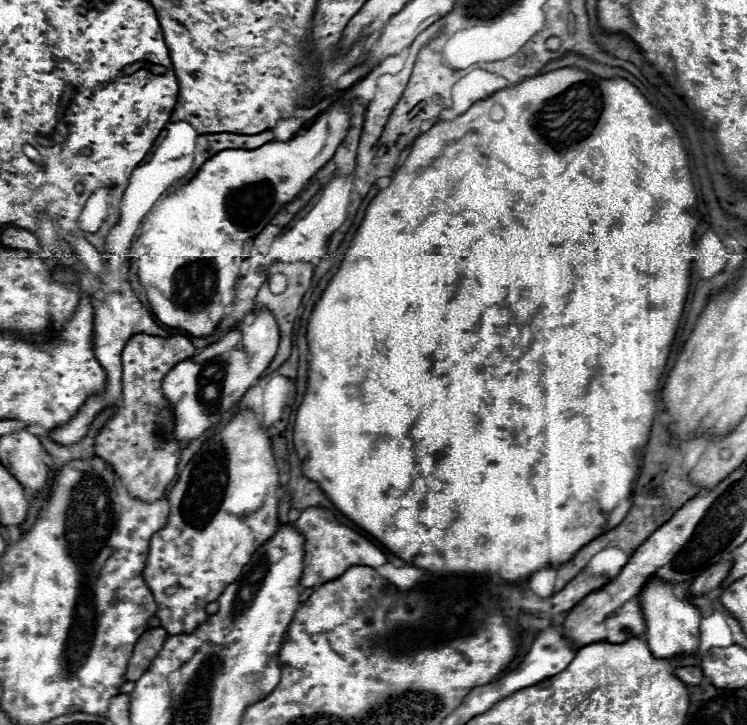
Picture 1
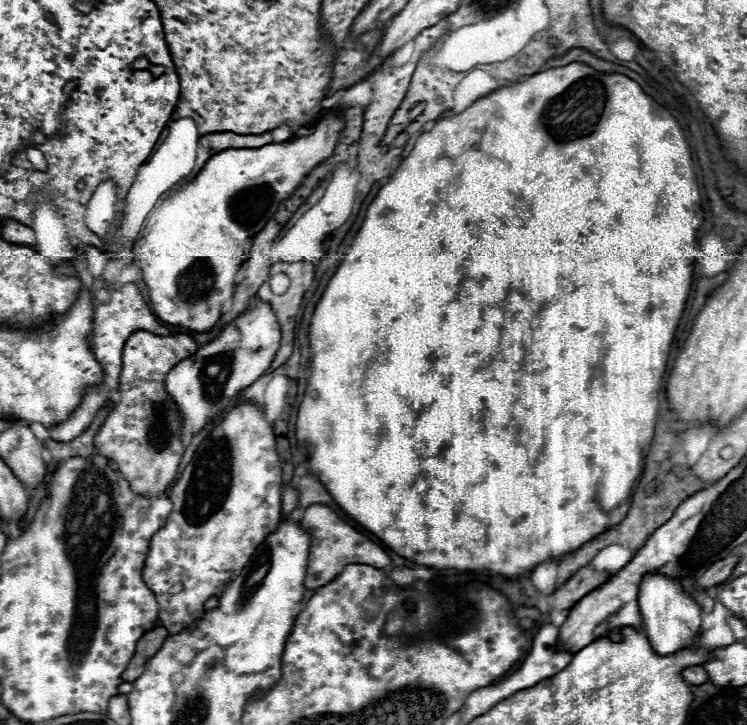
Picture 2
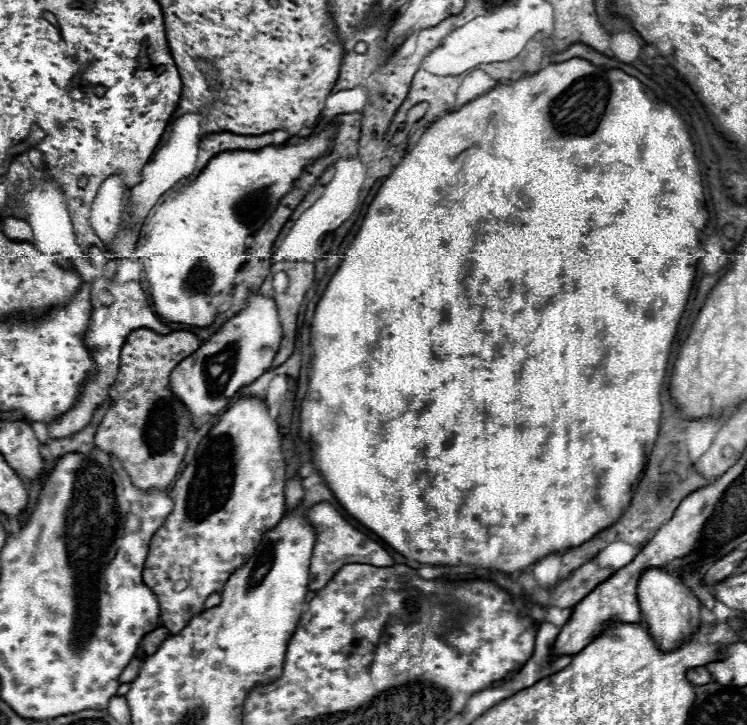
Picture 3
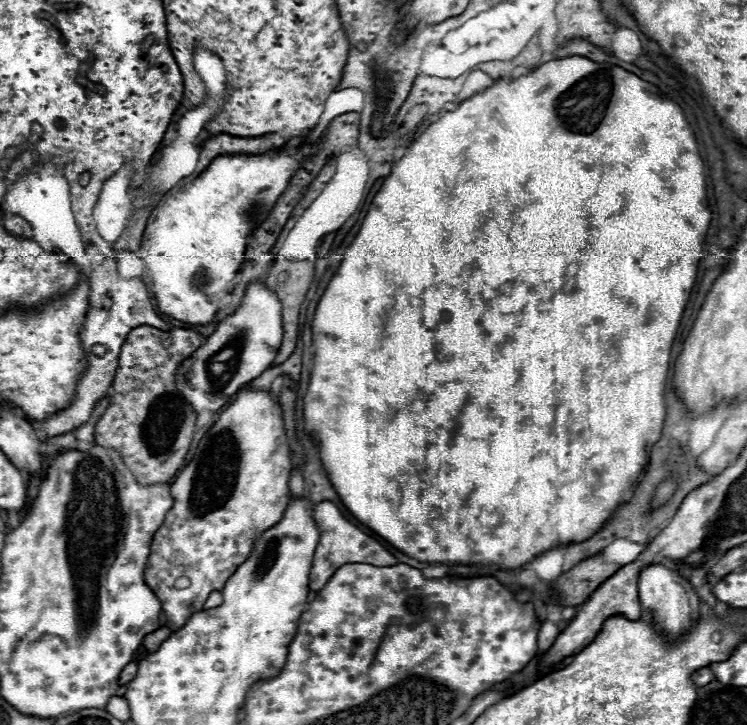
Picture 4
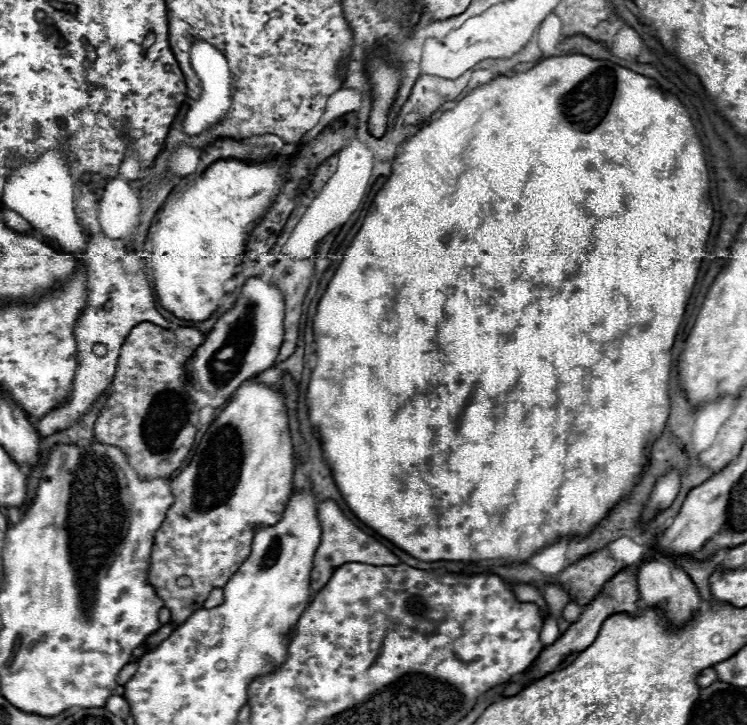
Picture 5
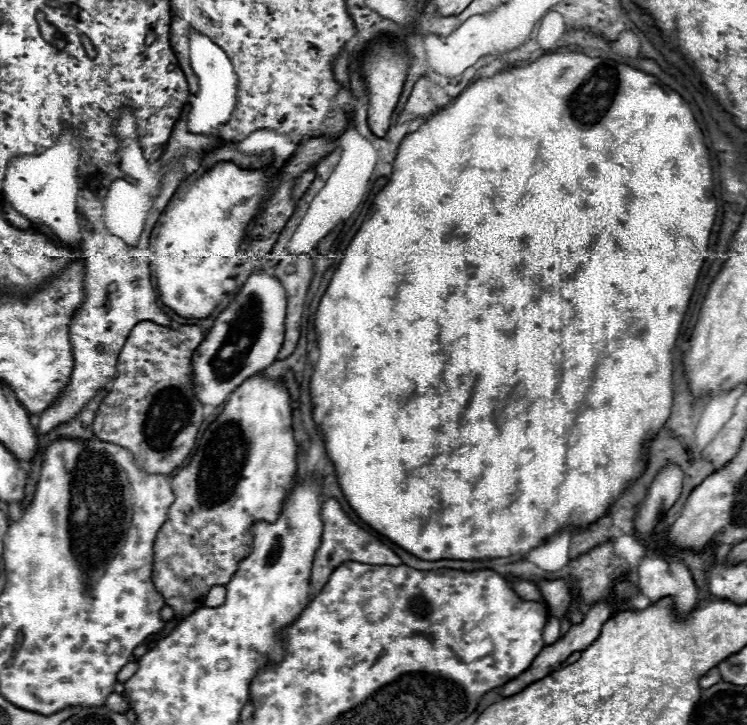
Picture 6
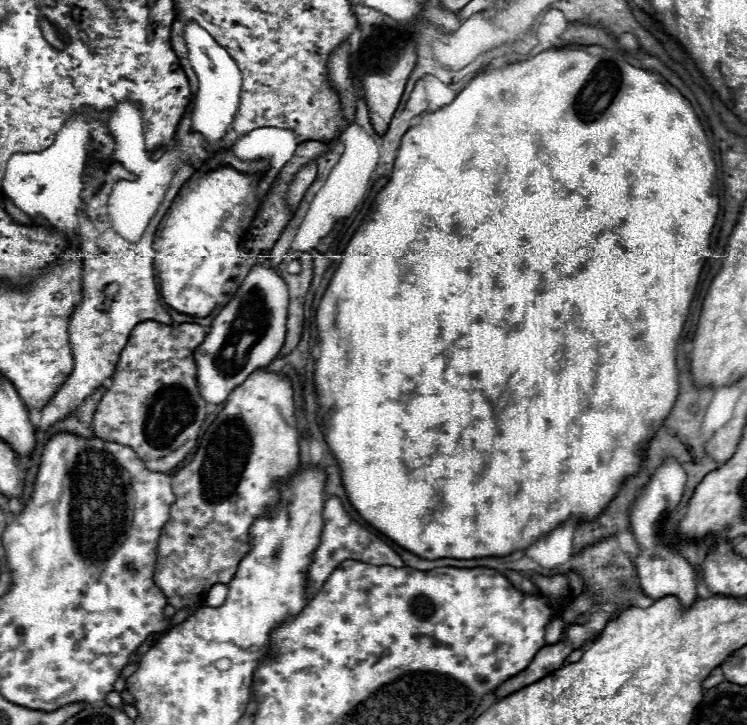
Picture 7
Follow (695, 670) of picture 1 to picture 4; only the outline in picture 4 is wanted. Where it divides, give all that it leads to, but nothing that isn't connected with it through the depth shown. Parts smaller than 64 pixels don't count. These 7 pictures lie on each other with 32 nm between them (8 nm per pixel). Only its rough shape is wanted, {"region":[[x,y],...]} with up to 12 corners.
{"region":[[698,668],[692,674],[696,686],[710,684],[714,674],[710,668]]}

